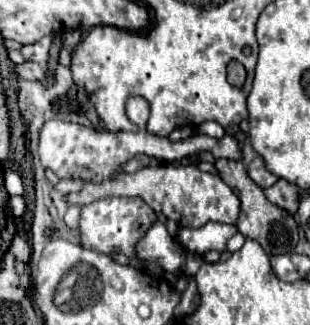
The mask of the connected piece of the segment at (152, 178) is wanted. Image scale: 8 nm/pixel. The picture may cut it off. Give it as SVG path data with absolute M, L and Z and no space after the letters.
M157 164L153 168L141 168L135 174L115 174L107 182L87 184L81 192L71 192L67 200L71 204L91 204L99 198L109 196L137 196L145 200L149 208L165 214L169 220L175 220L183 228L201 228L207 222L235 224L239 216L239 198L235 192L217 176L209 172L201 172L197 166L183 164Z

